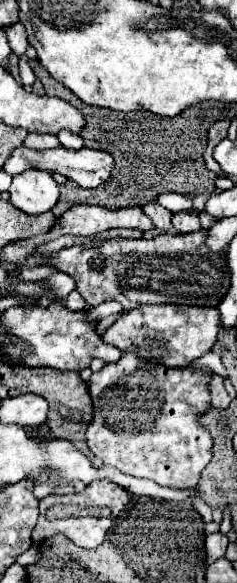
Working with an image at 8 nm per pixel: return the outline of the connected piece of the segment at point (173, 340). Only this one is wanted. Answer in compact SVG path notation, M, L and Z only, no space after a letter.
M143 304L135 310L129 310L121 314L109 330L105 330L103 340L121 352L135 352L143 360L151 360L153 364L165 364L171 368L185 368L191 360L203 356L209 352L215 344L217 332L219 332L219 312L217 308L189 308L189 306L177 306L177 304Z

